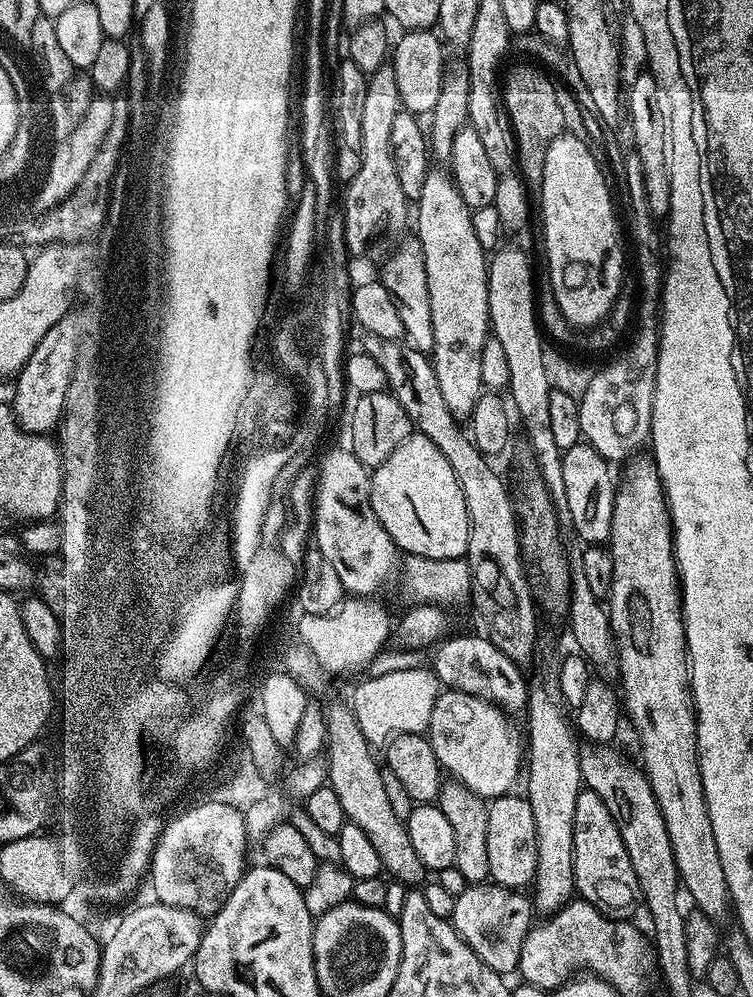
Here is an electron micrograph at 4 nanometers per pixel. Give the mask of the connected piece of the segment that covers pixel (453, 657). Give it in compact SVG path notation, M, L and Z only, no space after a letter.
M456 636L453 640L447 640L439 645L441 648L437 650L436 657L430 661L436 679L445 689L488 700L508 714L523 713L527 709L529 681L526 676L524 680L523 674L520 673L523 672L521 667L510 662L510 658L506 658L506 654L498 650L498 646L490 643L487 636Z

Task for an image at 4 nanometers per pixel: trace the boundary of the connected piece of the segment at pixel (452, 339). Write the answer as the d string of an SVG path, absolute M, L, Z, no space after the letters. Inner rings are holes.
M440 166L429 167L420 199L414 204L415 239L420 241L430 290L430 323L434 346L432 369L450 414L464 422L471 417L485 387L481 373L483 344L490 339L488 322L488 260L478 244L472 223L473 209L462 202L458 186Z

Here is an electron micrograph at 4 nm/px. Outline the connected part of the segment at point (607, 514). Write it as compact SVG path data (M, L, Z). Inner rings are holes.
M581 442L563 449L562 479L566 485L566 498L570 505L570 528L581 536L588 546L600 546L608 539L612 530L614 514L614 498L616 497L617 481L612 480L610 462L598 450L587 442Z

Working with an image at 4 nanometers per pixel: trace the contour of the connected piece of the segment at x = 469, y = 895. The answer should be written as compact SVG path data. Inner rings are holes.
M481 882L469 884L451 901L450 919L454 930L490 966L490 970L501 974L515 973L520 967L522 942L533 928L534 909L532 901L523 891L504 888L501 884Z

